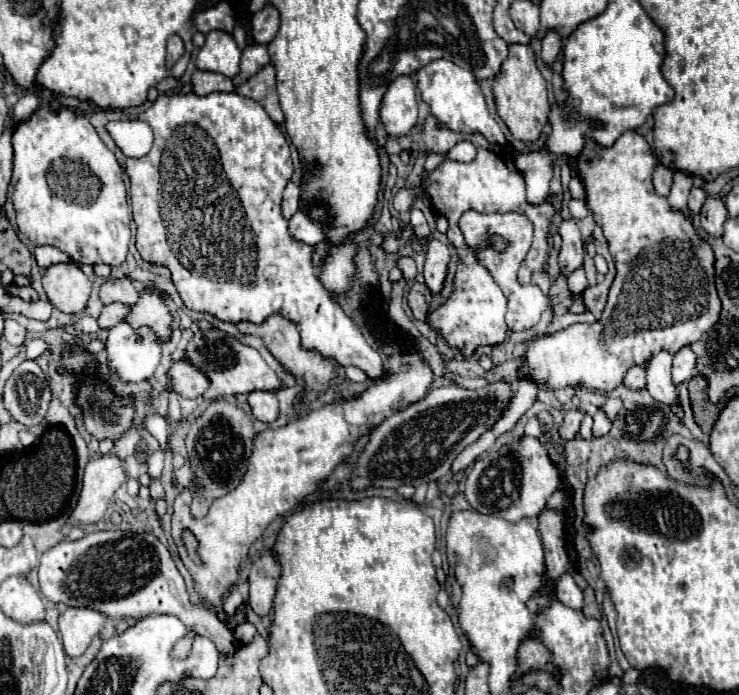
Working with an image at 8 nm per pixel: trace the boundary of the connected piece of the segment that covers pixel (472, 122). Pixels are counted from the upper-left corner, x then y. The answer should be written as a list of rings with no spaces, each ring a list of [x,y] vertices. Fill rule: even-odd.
[[[434,60],[426,66],[422,66],[416,74],[416,88],[420,90],[422,102],[430,106],[430,114],[438,120],[440,126],[452,130],[452,132],[478,132],[492,144],[506,144],[506,138],[494,118],[490,118],[484,94],[480,90],[480,84],[472,74],[460,66],[456,66],[450,60]]]

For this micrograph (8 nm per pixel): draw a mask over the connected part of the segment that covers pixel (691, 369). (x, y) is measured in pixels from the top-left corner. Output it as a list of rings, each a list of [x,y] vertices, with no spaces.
[[[684,346],[674,354],[672,382],[682,384],[682,382],[694,378],[694,374],[696,374],[696,354],[692,354],[692,350],[688,350],[688,346]]]

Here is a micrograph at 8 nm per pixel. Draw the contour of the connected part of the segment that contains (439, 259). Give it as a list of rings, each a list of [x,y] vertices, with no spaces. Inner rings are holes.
[[[432,238],[428,242],[426,262],[424,262],[424,278],[426,286],[432,290],[432,294],[440,294],[444,288],[444,280],[448,274],[448,262],[450,262],[450,250],[440,240]]]

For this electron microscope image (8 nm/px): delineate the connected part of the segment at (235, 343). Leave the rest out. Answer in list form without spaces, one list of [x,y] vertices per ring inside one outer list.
[[[218,328],[196,330],[194,338],[188,342],[184,350],[184,360],[188,360],[194,368],[198,368],[210,380],[210,388],[206,390],[206,398],[214,400],[220,396],[236,396],[250,394],[254,390],[278,390],[282,384],[274,376],[274,370],[262,360],[256,348],[242,344],[238,338],[228,336]]]

